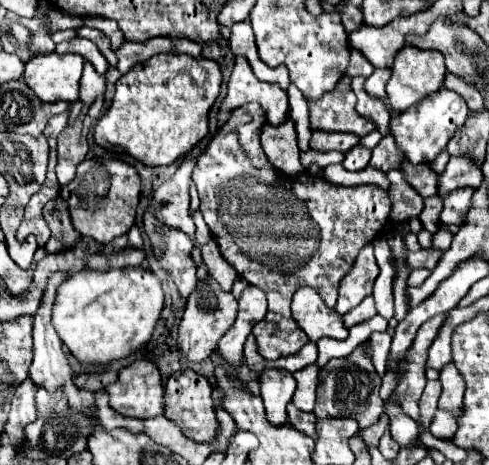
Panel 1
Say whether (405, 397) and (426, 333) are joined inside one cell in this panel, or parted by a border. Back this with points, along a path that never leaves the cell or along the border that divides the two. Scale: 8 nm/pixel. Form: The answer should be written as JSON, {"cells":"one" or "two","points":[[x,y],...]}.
{"cells":"one","points":[[406,395],[416,376]]}

